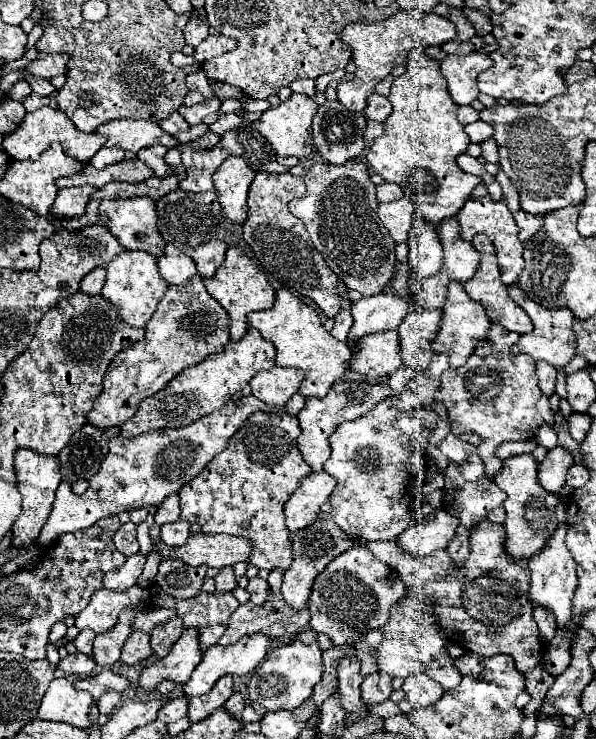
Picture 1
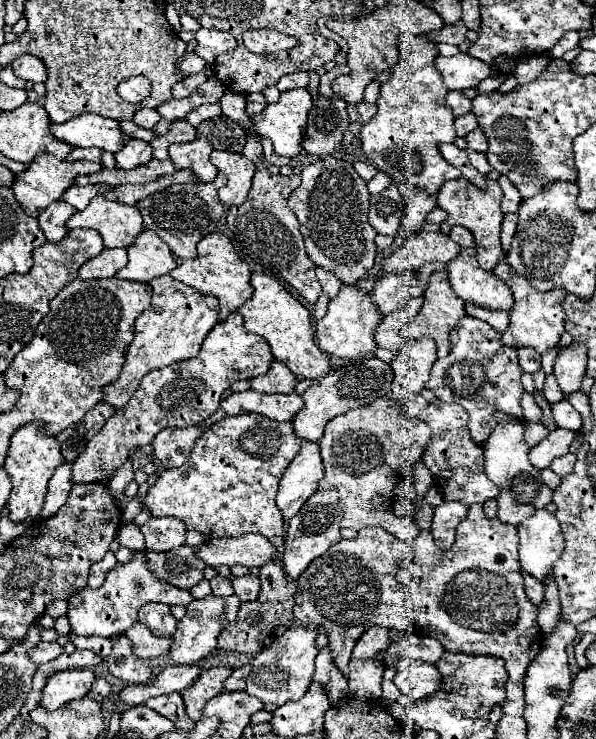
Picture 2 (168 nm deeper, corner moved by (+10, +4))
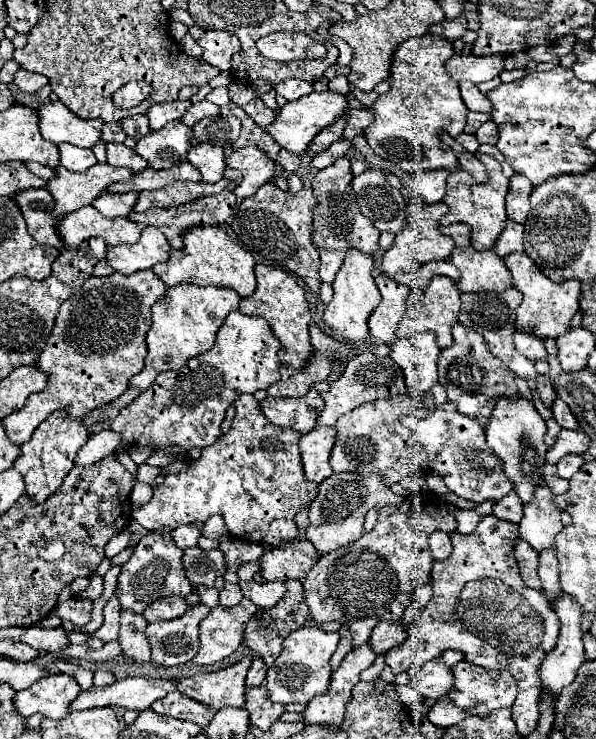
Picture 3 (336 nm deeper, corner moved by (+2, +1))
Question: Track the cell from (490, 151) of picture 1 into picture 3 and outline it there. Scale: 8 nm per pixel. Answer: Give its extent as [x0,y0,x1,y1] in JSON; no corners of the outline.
[476,119,498,145]

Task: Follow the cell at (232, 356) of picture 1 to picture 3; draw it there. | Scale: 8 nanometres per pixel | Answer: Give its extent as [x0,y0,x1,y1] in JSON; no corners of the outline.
[112,311,280,453]

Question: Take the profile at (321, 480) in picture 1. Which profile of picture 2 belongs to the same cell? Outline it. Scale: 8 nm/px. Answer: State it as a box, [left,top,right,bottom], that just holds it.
[276,442,324,520]

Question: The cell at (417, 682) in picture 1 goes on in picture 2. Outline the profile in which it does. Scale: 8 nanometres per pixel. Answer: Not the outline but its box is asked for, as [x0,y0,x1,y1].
[394,658,442,700]

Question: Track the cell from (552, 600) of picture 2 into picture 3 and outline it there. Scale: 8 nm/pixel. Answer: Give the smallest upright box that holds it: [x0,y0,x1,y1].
[538,549,562,601]

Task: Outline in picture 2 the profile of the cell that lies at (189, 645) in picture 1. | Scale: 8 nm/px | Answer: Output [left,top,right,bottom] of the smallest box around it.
[168,594,240,664]

